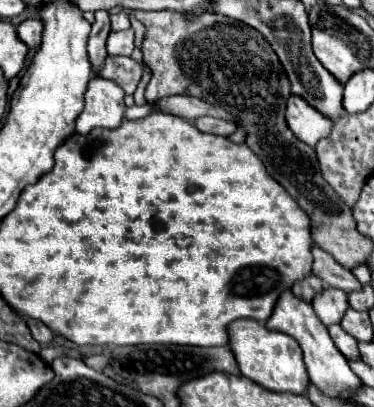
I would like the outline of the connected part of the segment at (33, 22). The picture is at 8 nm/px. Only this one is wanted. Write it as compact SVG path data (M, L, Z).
M31 18L23 21L16 28L20 40L28 46L28 48L38 48L40 40L42 40L42 22L38 18Z

